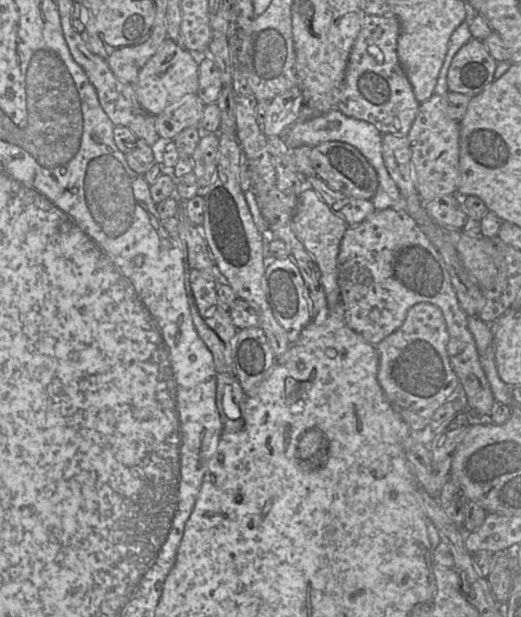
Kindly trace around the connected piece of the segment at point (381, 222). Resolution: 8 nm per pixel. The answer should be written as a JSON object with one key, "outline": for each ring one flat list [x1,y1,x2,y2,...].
{"outline":[[404,209,374,210,360,224,348,227,340,244,337,267,345,322,350,329,374,346,403,324,412,306,418,303,430,303,439,307,449,333,446,351,451,367,459,379,459,389,465,394,468,408,478,418,489,418,495,399,481,366,474,337,468,328,468,316,460,307,442,256]]}

